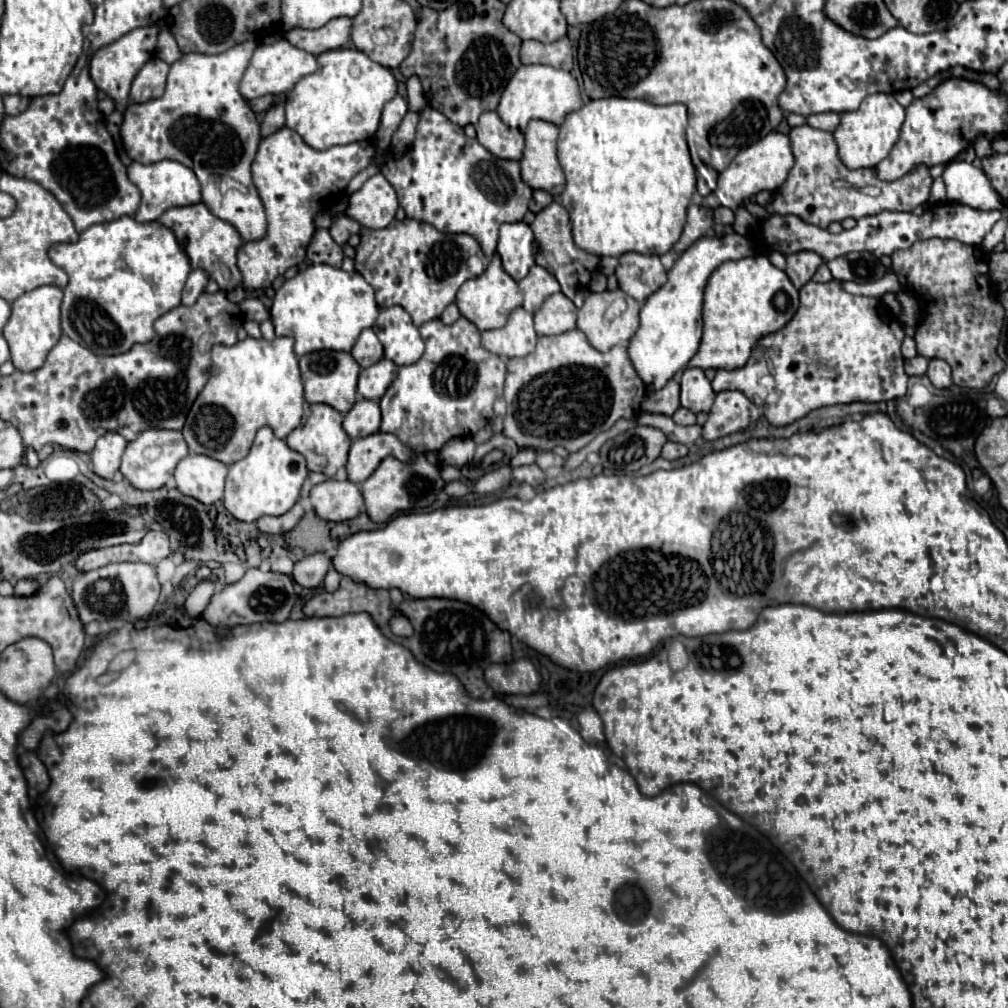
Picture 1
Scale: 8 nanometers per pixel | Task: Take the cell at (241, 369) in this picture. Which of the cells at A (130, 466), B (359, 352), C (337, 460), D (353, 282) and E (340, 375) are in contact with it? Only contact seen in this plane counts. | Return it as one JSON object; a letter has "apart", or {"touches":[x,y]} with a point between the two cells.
{"A":{"touches":[185,440]},"B":"apart","C":{"touches":[300,423]},"D":{"touches":[294,343]},"E":{"touches":[302,380]}}

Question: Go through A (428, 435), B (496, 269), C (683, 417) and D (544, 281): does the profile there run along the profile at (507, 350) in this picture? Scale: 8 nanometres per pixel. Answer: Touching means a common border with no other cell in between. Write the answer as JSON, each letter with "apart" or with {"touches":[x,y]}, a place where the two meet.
{"A":{"touches":[487,349]},"B":{"touches":[506,319]},"C":"apart","D":{"touches":[526,309]}}

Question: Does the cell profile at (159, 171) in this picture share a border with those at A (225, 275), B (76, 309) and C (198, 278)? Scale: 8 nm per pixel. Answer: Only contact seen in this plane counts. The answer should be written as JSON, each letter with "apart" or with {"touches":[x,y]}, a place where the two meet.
{"A":{"touches":[177,206]},"B":{"touches":[143,221]},"C":"apart"}

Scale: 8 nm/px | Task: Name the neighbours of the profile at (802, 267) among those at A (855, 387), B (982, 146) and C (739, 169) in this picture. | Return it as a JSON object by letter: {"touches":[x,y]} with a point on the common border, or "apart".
{"A":{"touches":[805,283]},"B":"apart","C":"apart"}

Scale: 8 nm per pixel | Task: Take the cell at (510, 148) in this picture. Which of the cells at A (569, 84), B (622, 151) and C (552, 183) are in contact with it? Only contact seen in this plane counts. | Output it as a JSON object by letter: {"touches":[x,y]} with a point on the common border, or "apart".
{"A":{"touches":[506,123]},"B":"apart","C":{"touches":[524,145]}}

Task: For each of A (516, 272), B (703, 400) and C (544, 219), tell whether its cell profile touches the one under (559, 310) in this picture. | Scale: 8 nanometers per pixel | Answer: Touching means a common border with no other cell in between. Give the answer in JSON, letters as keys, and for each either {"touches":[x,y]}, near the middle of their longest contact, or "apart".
{"A":"apart","B":"apart","C":{"touches":[567,296]}}

